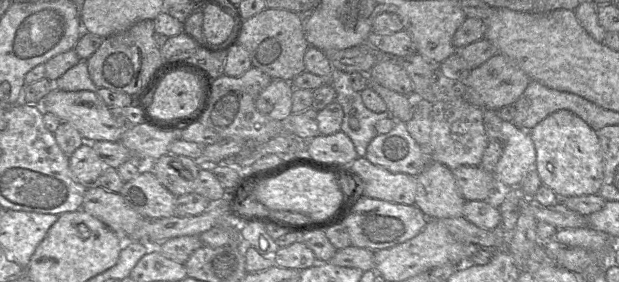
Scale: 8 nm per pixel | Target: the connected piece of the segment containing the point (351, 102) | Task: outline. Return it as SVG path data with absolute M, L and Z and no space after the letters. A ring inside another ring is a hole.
M333 69L329 83L335 89L336 102L341 105L344 112L341 131L354 144L358 157L365 158L368 144L377 136L375 124L391 116L387 111L375 113L364 105L361 94L351 86L350 74Z

